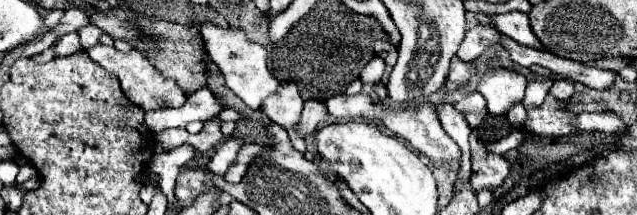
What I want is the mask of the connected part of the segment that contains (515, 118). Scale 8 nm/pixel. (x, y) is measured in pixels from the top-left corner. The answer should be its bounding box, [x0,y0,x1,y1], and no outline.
[507,104,527,128]

